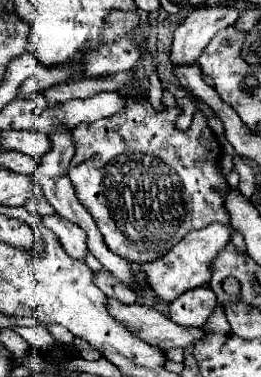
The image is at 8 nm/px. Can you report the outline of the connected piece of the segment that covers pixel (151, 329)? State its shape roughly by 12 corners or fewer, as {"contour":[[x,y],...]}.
{"contour":[[108,298],[114,320],[150,346],[186,348],[202,330],[186,330],[156,308]]}

